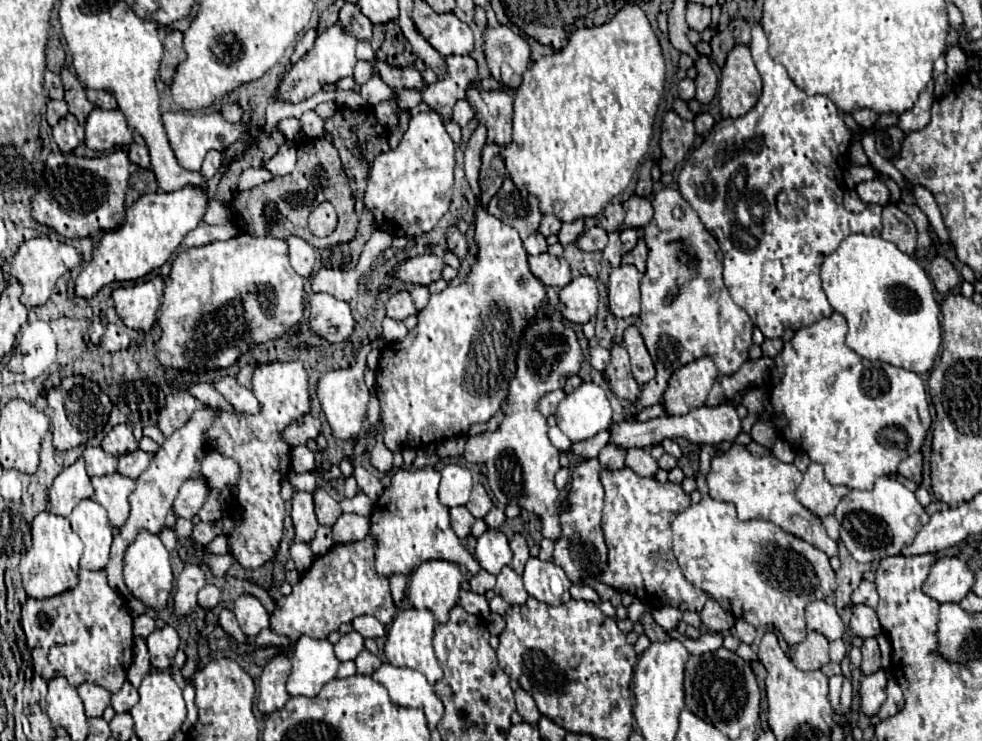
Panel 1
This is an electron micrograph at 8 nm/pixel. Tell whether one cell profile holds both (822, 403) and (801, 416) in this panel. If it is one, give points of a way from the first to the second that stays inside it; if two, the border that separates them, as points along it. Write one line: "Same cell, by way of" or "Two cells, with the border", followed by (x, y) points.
Same cell, by way of (806, 406)

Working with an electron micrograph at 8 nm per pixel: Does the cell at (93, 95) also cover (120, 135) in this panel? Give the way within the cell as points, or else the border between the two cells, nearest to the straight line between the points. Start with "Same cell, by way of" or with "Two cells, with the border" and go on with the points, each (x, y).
Two cells, with the border (97, 107), (106, 110), (119, 108)

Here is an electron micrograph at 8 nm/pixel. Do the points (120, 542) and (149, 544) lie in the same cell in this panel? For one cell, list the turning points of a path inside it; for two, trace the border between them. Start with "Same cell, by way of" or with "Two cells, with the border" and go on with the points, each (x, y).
Two cells, with the border (130, 596), (123, 577), (125, 549), (136, 540), (137, 535), (141, 531), (148, 531), (150, 534), (159, 535)

